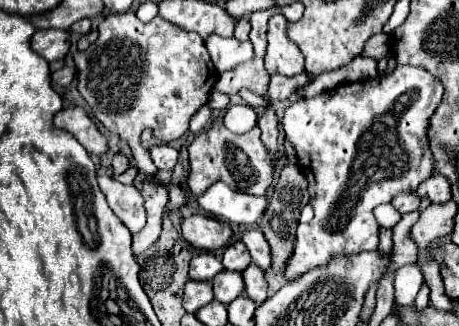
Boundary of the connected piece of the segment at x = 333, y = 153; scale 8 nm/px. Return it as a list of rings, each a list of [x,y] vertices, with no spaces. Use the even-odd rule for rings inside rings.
[[[398,65],[392,75],[360,83],[342,83],[332,91],[320,93],[312,99],[298,99],[286,109],[282,119],[286,139],[296,147],[300,167],[302,159],[308,159],[304,175],[308,179],[314,219],[306,225],[298,225],[294,255],[288,261],[284,279],[296,279],[308,269],[324,265],[330,255],[352,255],[378,247],[378,223],[372,215],[372,209],[380,203],[390,203],[398,193],[416,191],[424,179],[434,175],[434,157],[430,153],[426,133],[430,127],[430,117],[434,115],[434,109],[440,105],[442,97],[442,81],[438,81],[426,69]]]

